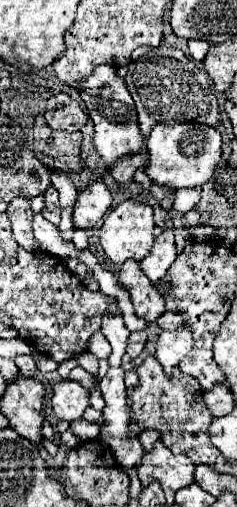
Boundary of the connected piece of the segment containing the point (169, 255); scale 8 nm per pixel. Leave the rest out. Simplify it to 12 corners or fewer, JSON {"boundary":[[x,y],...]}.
{"boundary":[[165,229],[139,263],[157,283],[177,257],[173,229]]}

